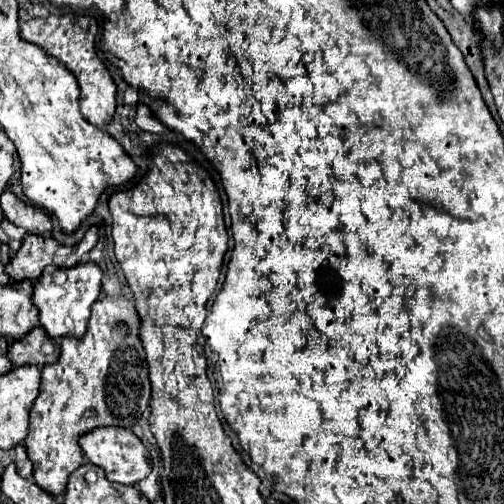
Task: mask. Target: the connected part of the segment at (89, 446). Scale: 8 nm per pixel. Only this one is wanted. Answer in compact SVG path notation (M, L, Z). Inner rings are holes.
M106 426L106 428L94 428L88 434L84 434L80 438L80 448L86 454L88 462L92 462L94 466L100 466L106 472L106 478L110 482L118 482L118 484L138 484L142 478L146 478L150 474L150 464L148 464L148 450L142 444L142 440L126 428L118 428L118 426Z

